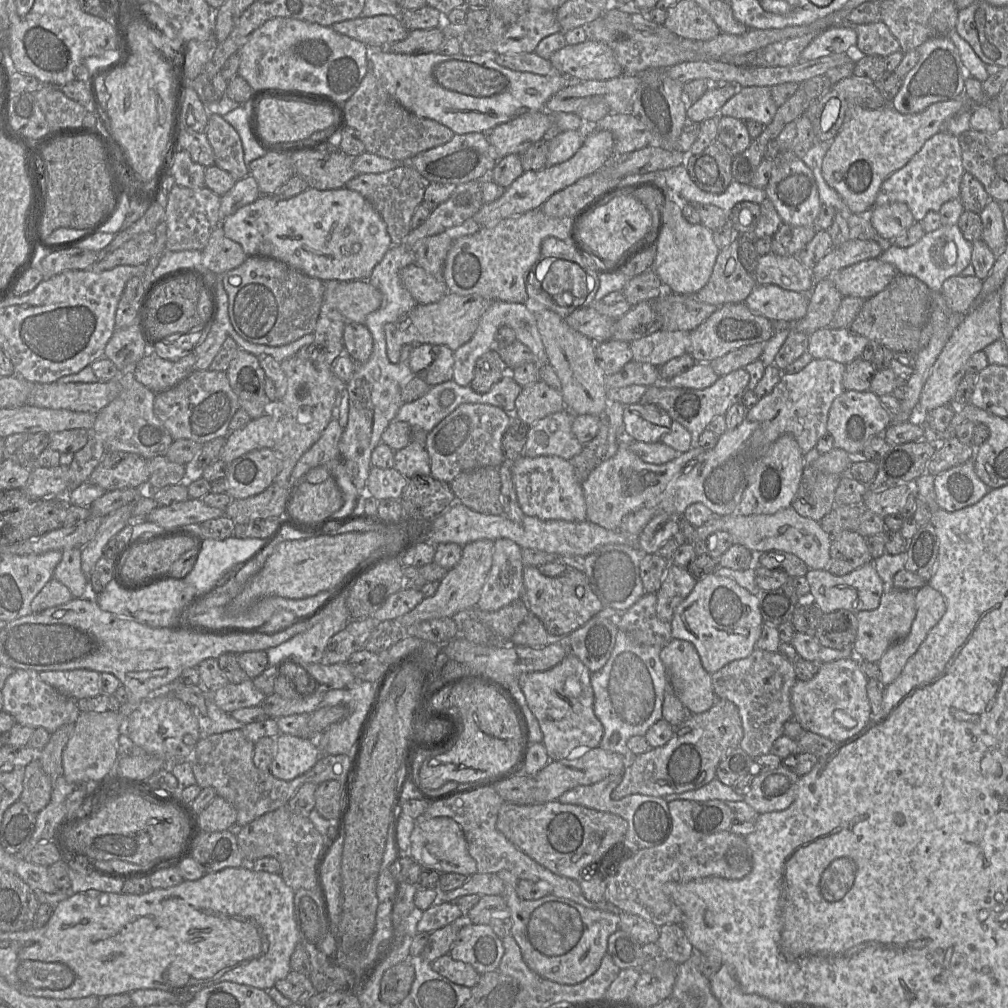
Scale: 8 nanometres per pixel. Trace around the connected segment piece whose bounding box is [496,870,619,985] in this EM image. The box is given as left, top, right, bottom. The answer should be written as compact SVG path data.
M507 870L496 873L504 884L508 915L512 920L511 935L520 947L526 965L539 976L565 985L575 985L593 975L600 967L607 953L608 938L618 929L619 915L599 909L582 906L572 900L552 894L537 900L524 900L518 897L516 887L519 879Z

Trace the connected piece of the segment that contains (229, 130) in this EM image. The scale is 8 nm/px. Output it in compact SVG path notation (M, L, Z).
M209 114L205 134L212 146L216 166L227 171L236 181L249 174L241 138L223 116Z

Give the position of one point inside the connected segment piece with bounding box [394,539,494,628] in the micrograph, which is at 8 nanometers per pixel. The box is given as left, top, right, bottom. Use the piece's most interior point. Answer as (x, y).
(459, 591)

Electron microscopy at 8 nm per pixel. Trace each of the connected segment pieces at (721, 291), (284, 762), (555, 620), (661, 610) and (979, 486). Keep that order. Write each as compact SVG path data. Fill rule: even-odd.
M735 235L732 243L721 250L713 272L707 284L694 295L699 302L716 305L744 303L754 288L758 285L753 274L749 273L738 257L738 235Z
M280 733L269 770L276 778L290 781L309 771L320 756L316 740Z
M568 564L568 569L559 577L550 578L540 573L537 567L526 566L523 570L523 599L530 614L536 616L546 630L555 636L569 636L604 609L590 588L581 566Z
M669 564L662 585L656 592L656 613L662 621L671 623L675 609L691 593L697 581L687 567Z
M973 459L944 471L934 478L937 504L948 512L976 504L990 489L977 476Z

